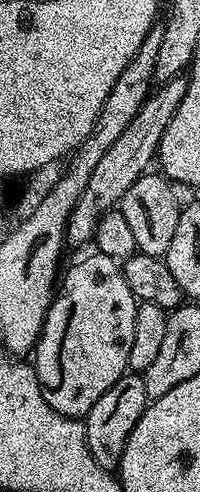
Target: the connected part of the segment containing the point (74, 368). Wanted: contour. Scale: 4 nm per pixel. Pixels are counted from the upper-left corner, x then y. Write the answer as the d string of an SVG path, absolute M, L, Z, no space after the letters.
M98 250L92 251L92 256L77 261L65 276L66 272L61 280L61 291L52 299L39 341L35 343L33 367L45 402L49 402L57 414L83 418L89 410L93 410L93 402L97 402L97 398L101 398L101 394L105 394L105 390L109 390L109 386L113 386L113 382L120 380L128 371L129 350L133 350L133 326L137 326L139 304L133 290L129 290L129 282L125 282L120 261Z

